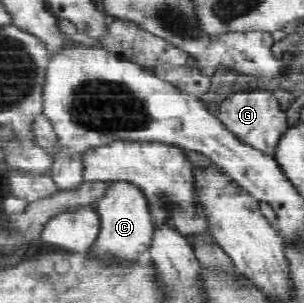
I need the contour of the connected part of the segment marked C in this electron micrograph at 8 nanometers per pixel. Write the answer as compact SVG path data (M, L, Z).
M129 180L104 181L104 192L95 206L101 216L101 229L94 244L94 255L99 258L107 254L114 260L145 260L154 232L154 220L143 189Z

